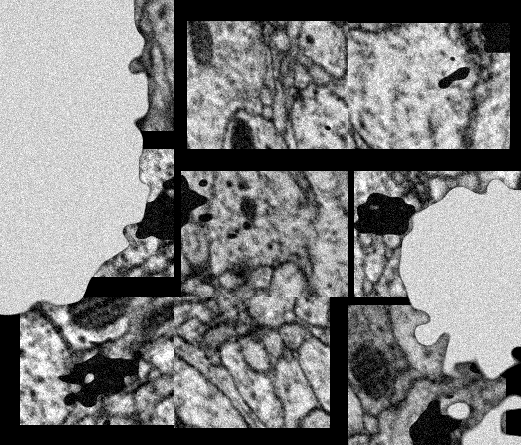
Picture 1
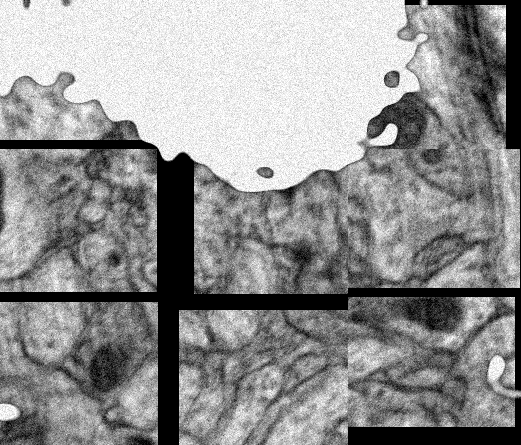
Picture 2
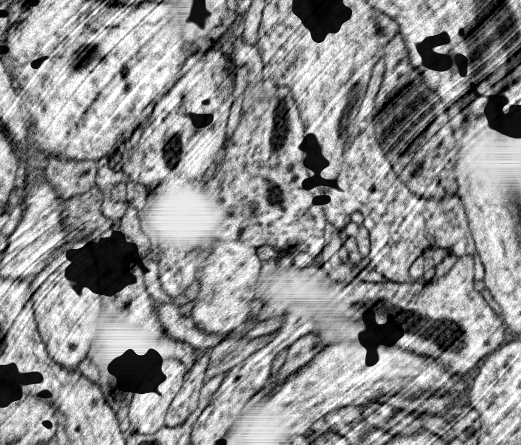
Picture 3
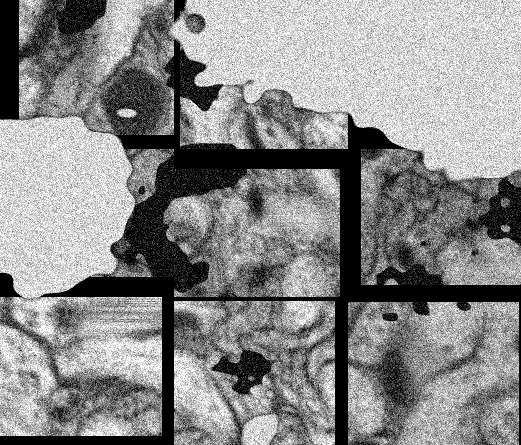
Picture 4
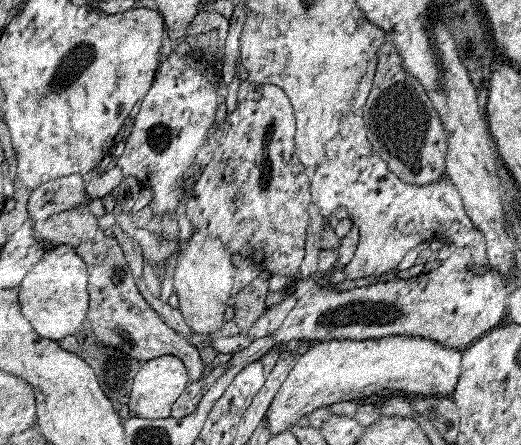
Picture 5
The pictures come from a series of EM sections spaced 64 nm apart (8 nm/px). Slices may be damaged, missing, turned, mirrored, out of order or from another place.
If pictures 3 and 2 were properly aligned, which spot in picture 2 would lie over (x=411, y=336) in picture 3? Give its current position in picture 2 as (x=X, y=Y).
(x=399, y=319)

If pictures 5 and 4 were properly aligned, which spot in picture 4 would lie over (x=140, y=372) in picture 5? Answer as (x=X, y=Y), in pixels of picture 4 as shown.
(x=378, y=384)

